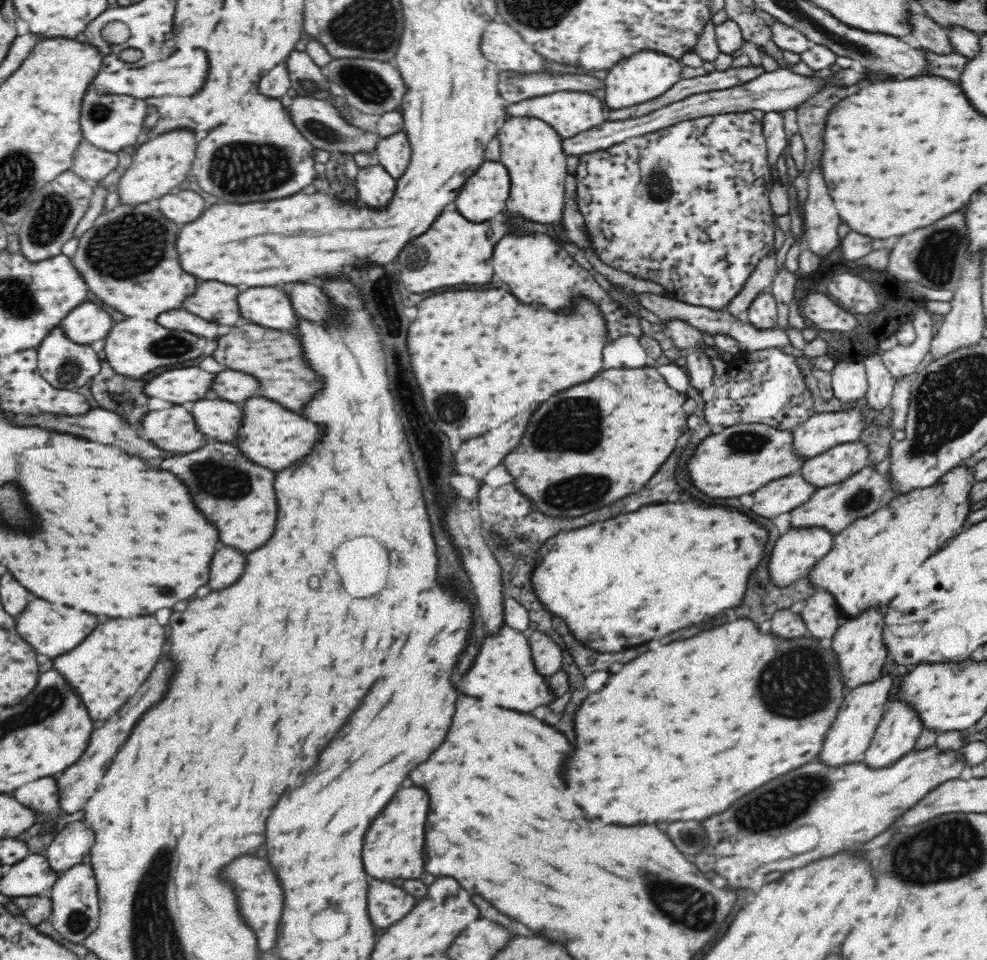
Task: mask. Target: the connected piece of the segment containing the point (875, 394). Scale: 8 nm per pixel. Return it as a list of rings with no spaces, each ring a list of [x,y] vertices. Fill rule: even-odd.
[[[873,354],[864,360],[864,368],[867,375],[868,389],[864,398],[868,408],[882,410],[889,406],[895,379],[886,368],[880,355]]]

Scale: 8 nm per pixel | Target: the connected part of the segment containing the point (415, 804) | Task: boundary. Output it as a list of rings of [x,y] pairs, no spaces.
[[[402,788],[396,792],[396,796],[390,800],[390,804],[384,808],[382,814],[372,822],[370,830],[364,836],[364,848],[362,848],[362,860],[364,868],[370,876],[378,876],[384,880],[394,878],[420,878],[424,872],[424,824],[428,816],[428,796],[422,788]]]

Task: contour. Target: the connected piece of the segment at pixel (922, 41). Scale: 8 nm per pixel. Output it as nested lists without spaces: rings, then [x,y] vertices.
[[[911,14],[909,21],[913,28],[912,35],[924,50],[932,51],[938,55],[956,53],[952,43],[950,43],[949,31],[941,27],[936,21],[918,14]]]

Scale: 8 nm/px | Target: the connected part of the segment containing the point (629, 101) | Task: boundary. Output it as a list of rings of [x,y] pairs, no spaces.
[[[640,51],[607,71],[604,83],[604,106],[612,110],[633,107],[662,96],[679,80],[683,65],[679,59],[656,51]]]

